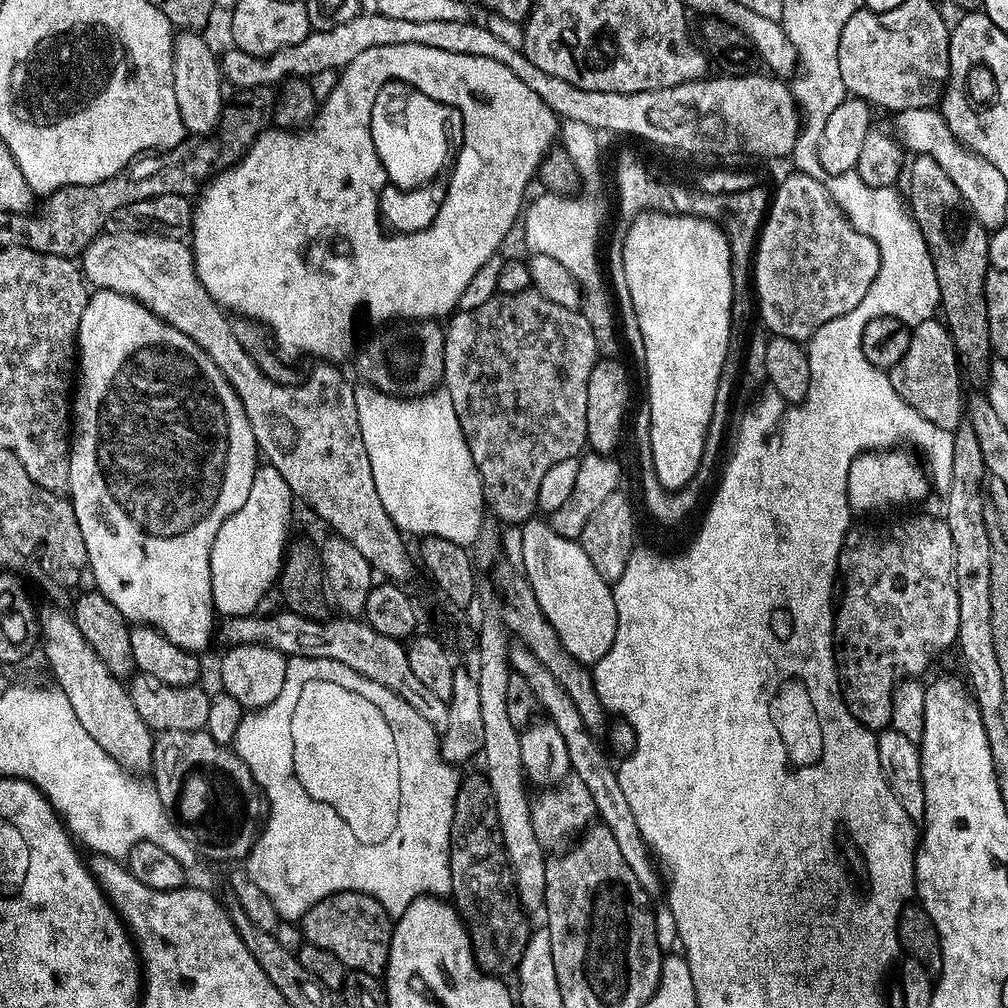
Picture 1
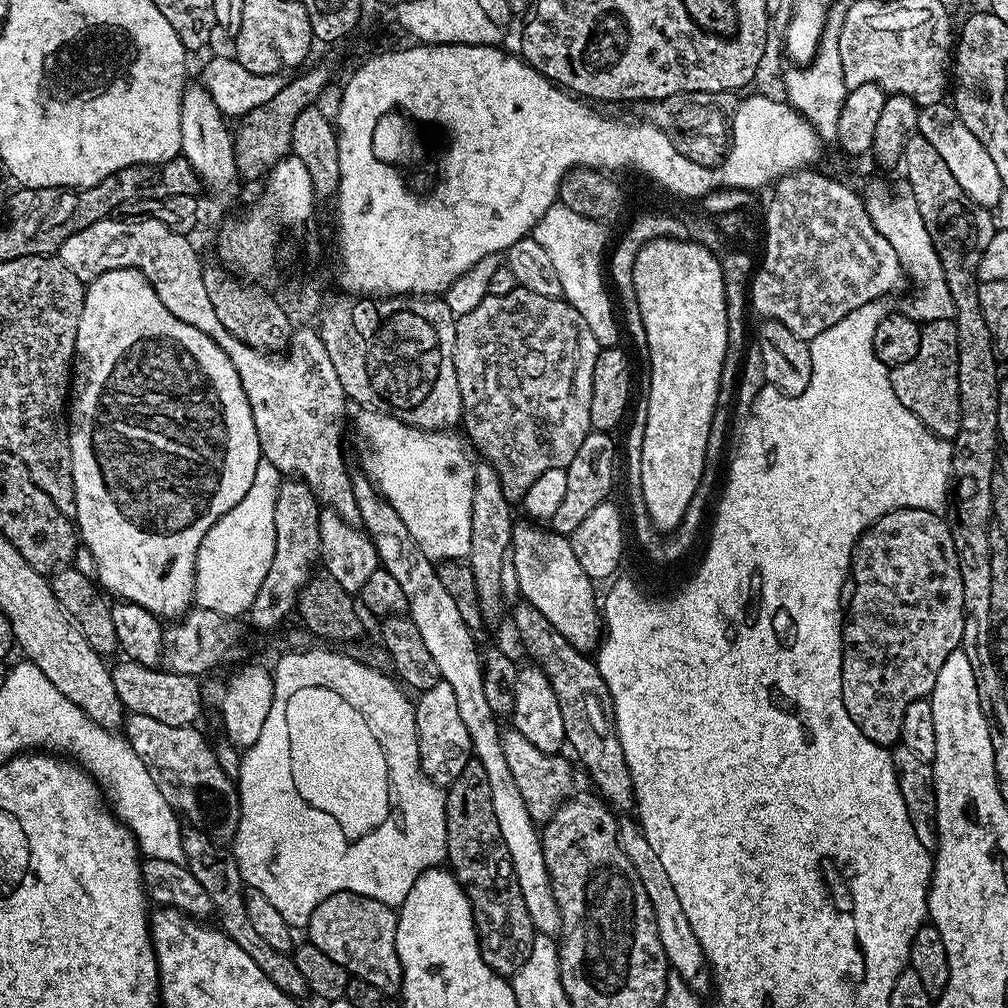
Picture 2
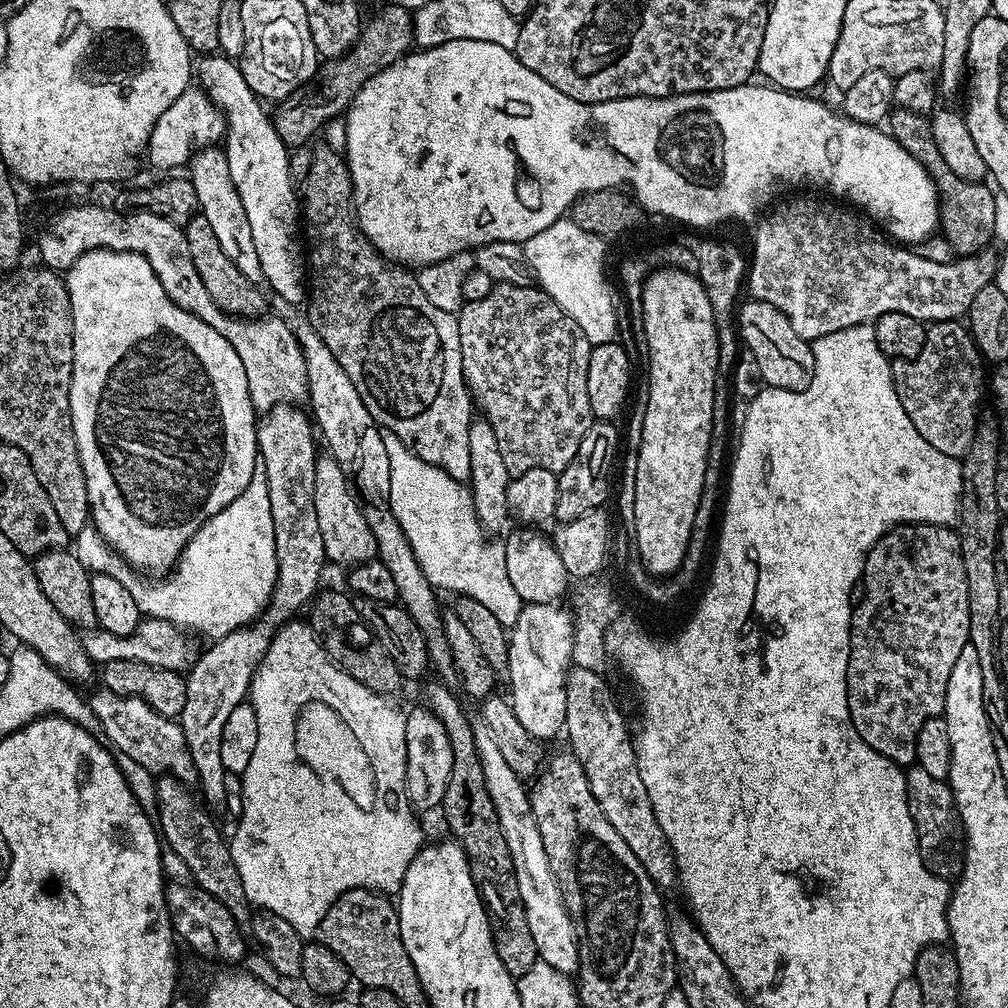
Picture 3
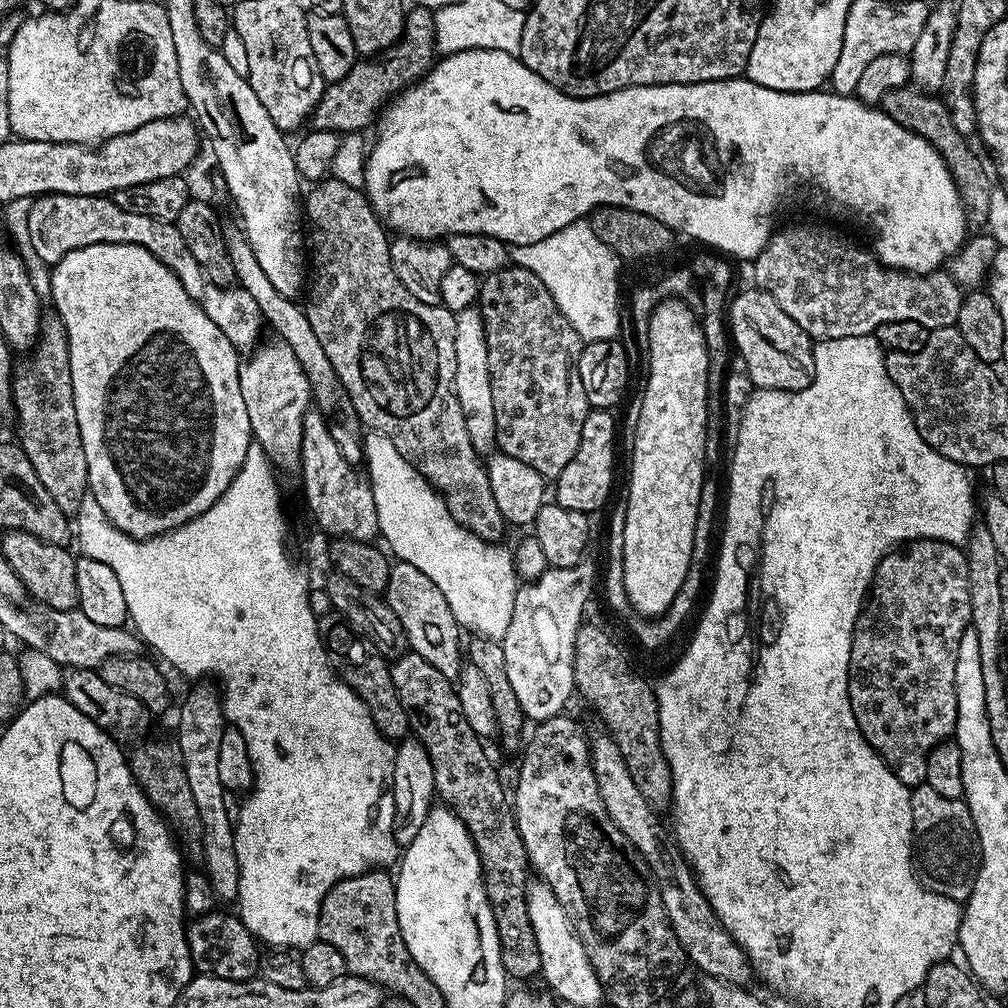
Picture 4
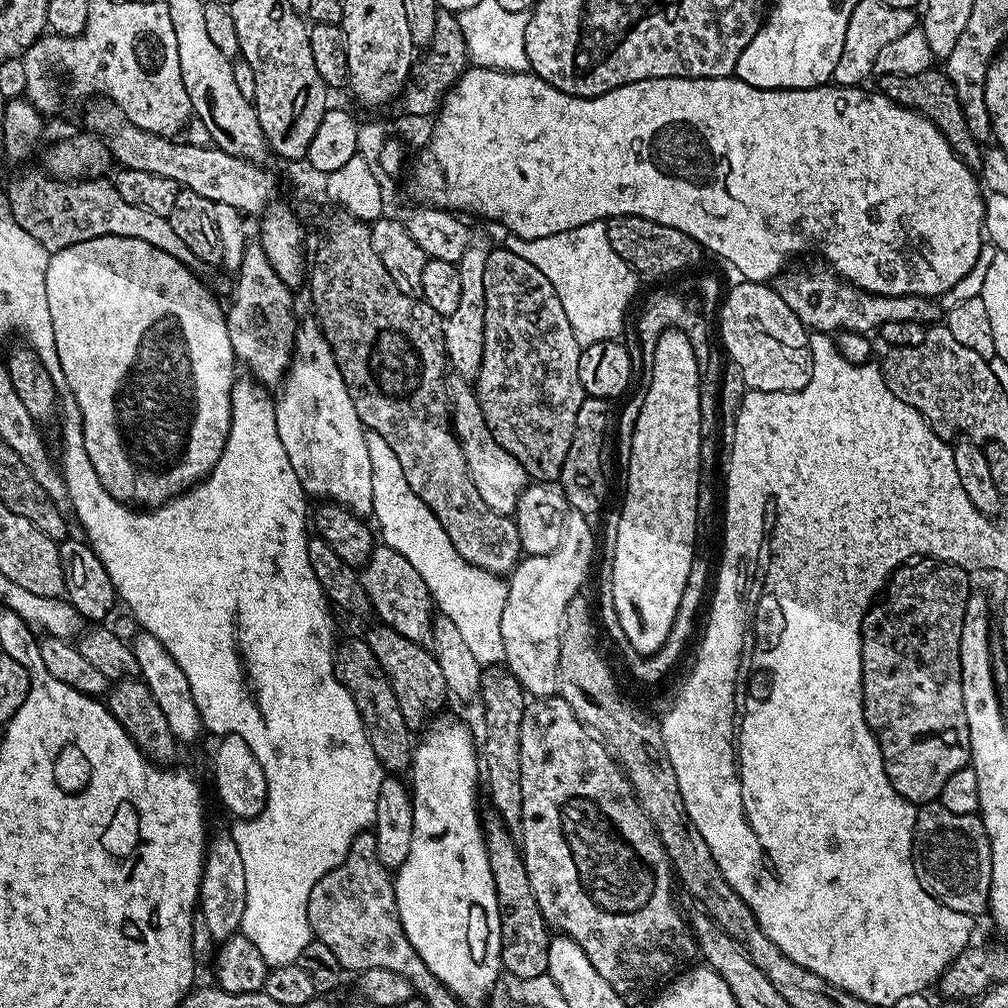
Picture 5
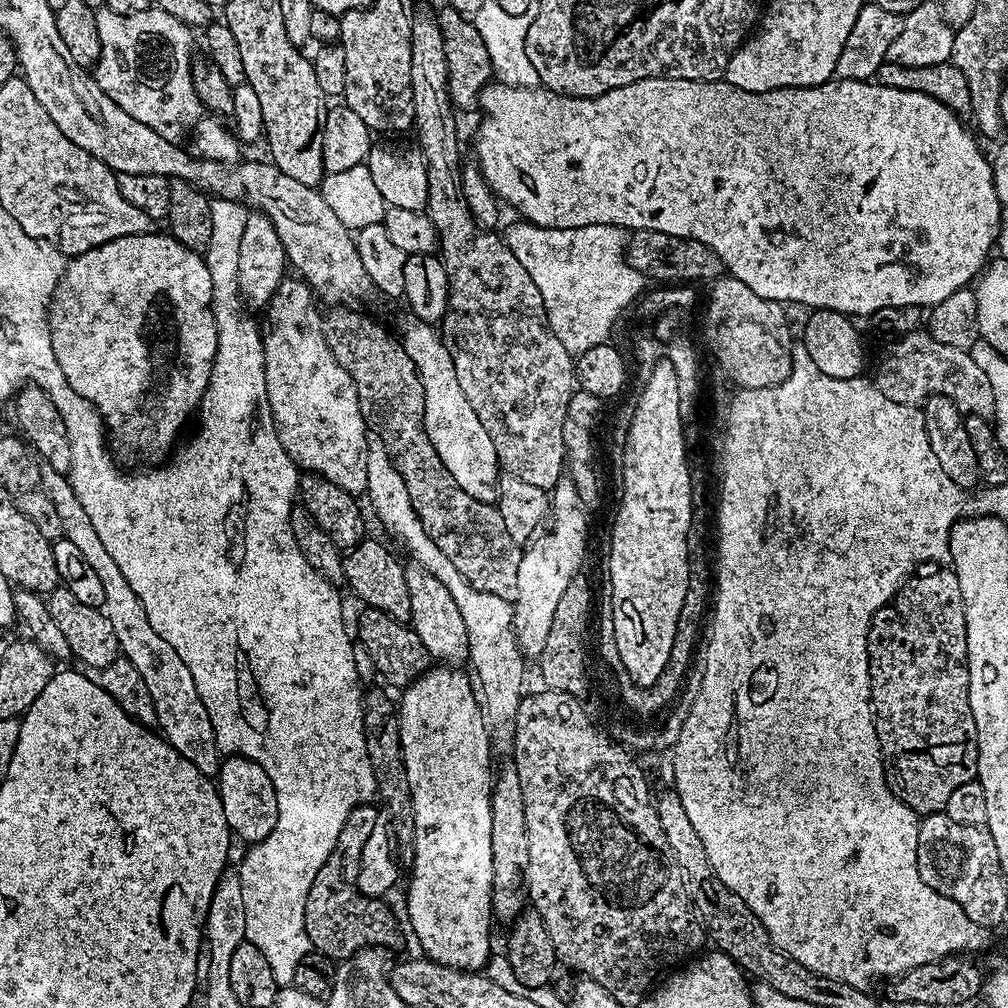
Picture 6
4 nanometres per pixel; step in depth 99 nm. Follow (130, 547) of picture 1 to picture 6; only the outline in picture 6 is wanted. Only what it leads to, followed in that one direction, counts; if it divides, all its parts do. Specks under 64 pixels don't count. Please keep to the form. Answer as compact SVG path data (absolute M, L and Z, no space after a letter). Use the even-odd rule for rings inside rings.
M153 230L141 236L111 240L94 250L86 250L80 256L71 257L70 263L64 269L64 278L58 289L58 303L50 316L54 356L58 358L58 366L62 366L66 382L70 382L70 386L74 386L74 390L78 390L78 394L82 394L82 398L86 398L100 412L100 416L104 419L107 439L110 441L110 451L124 466L160 466L173 455L180 431L187 426L191 416L193 419L197 415L204 402L204 395L208 392L208 384L212 378L212 368L216 362L219 323L213 307L212 269L209 261L201 253L182 246L182 242L178 242L170 234L159 236L158 232Z

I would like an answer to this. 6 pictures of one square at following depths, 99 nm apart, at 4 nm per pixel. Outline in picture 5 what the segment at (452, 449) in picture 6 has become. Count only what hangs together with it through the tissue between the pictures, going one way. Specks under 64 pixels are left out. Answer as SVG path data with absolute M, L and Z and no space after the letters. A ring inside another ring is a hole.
M456 378L453 384L451 381L450 423L456 433L456 439L460 441L460 449L466 458L470 478L474 486L478 486L478 494L482 494L482 502L486 502L486 506L490 506L494 514L512 516L522 490L530 483L530 477L527 470L496 441L492 431L484 424L479 399L467 379Z

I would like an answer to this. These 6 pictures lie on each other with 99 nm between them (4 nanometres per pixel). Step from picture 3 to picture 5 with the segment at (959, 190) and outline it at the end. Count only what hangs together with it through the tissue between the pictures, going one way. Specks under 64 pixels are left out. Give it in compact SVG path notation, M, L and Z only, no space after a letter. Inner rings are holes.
M931 67L922 74L886 74L879 77L878 83L880 83L878 84L879 91L883 92L886 98L890 98L903 108L914 110L930 120L933 126L944 135L946 142L950 142L950 146L964 161L967 168L979 169L982 148L974 138L974 134L970 134L970 126L966 126L966 114L962 114L958 94L954 94L954 86L950 82L947 72Z

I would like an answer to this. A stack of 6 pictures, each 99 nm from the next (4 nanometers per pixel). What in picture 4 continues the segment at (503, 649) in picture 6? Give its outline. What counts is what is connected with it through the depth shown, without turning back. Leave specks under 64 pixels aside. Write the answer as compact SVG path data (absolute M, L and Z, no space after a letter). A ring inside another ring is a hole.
M369 431L364 440L364 456L368 459L368 468L372 471L370 483L374 494L374 506L380 509L380 536L383 539L396 540L396 560L410 562L410 566L422 570L438 590L442 590L442 598L450 602L450 610L454 610L454 618L461 629L477 636L485 636L491 640L503 641L506 629L510 626L510 618L514 614L514 598L518 587L518 575L513 564L513 549L503 548L500 542L489 542L478 538L470 530L466 530L450 514L446 502L440 493L428 483L427 478L398 450L394 450L394 442L390 438Z

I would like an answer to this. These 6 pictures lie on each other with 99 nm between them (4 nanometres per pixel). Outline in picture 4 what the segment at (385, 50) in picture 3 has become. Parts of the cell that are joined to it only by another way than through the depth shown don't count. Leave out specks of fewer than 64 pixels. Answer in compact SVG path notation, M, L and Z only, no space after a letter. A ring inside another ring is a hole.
M409 7L404 18L404 34L400 41L379 58L361 59L352 67L350 74L346 74L346 78L328 84L316 104L316 109L312 111L311 127L318 132L363 133L364 127L371 120L373 123L377 119L378 113L392 97L400 95L409 84L421 80L438 56L432 13L431 8Z

